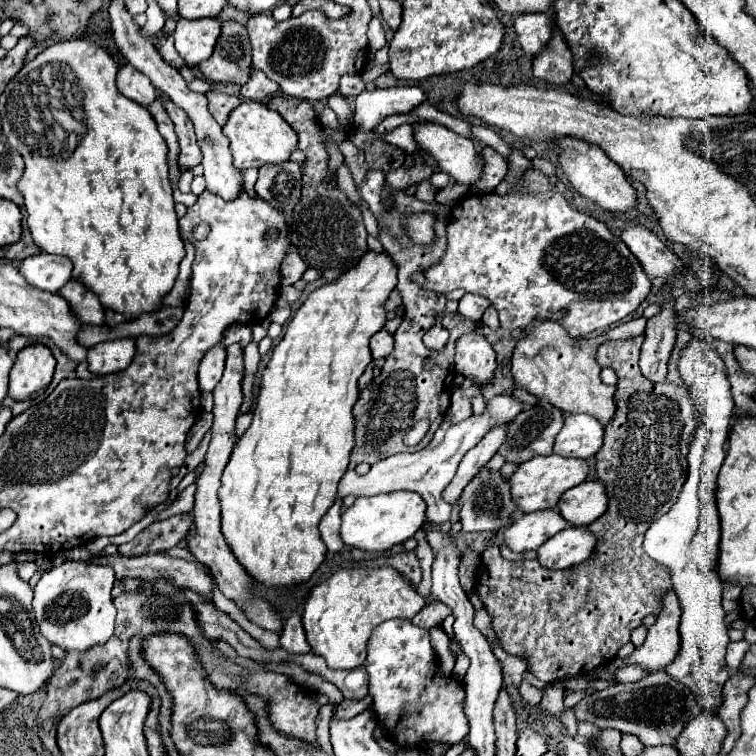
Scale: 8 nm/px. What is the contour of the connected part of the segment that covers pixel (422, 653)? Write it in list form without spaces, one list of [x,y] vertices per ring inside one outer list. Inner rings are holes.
[[[392,619],[378,625],[368,643],[368,657],[366,657],[366,671],[370,675],[370,695],[374,699],[374,713],[378,721],[384,725],[388,739],[398,739],[400,747],[424,747],[426,741],[444,741],[444,743],[460,743],[468,733],[464,707],[464,689],[460,689],[452,679],[444,681],[440,673],[440,665],[436,653],[430,645],[428,631],[422,627],[414,627],[406,619]],[[406,717],[412,717],[412,723],[402,723]]]

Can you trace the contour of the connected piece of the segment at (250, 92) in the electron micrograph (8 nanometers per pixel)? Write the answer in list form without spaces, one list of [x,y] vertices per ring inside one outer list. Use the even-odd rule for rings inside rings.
[[[252,67],[250,79],[248,79],[246,85],[242,85],[240,95],[242,95],[244,99],[254,99],[254,101],[258,99],[258,101],[264,101],[264,99],[272,97],[276,91],[278,91],[278,85],[276,85],[274,81],[270,81],[270,79],[264,75],[264,71]]]

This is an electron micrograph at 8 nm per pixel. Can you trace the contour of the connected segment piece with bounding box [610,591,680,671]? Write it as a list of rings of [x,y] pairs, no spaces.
[[[674,591],[666,595],[664,607],[656,617],[656,623],[648,629],[648,637],[640,649],[636,649],[628,659],[614,659],[610,665],[620,669],[628,663],[642,665],[648,671],[664,671],[680,651],[680,635],[678,635],[680,607]]]

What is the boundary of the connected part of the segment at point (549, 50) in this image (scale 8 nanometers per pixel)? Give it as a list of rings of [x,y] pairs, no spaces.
[[[552,23],[552,39],[534,57],[534,77],[544,79],[550,85],[568,83],[574,73],[574,57],[568,49],[556,23]]]

